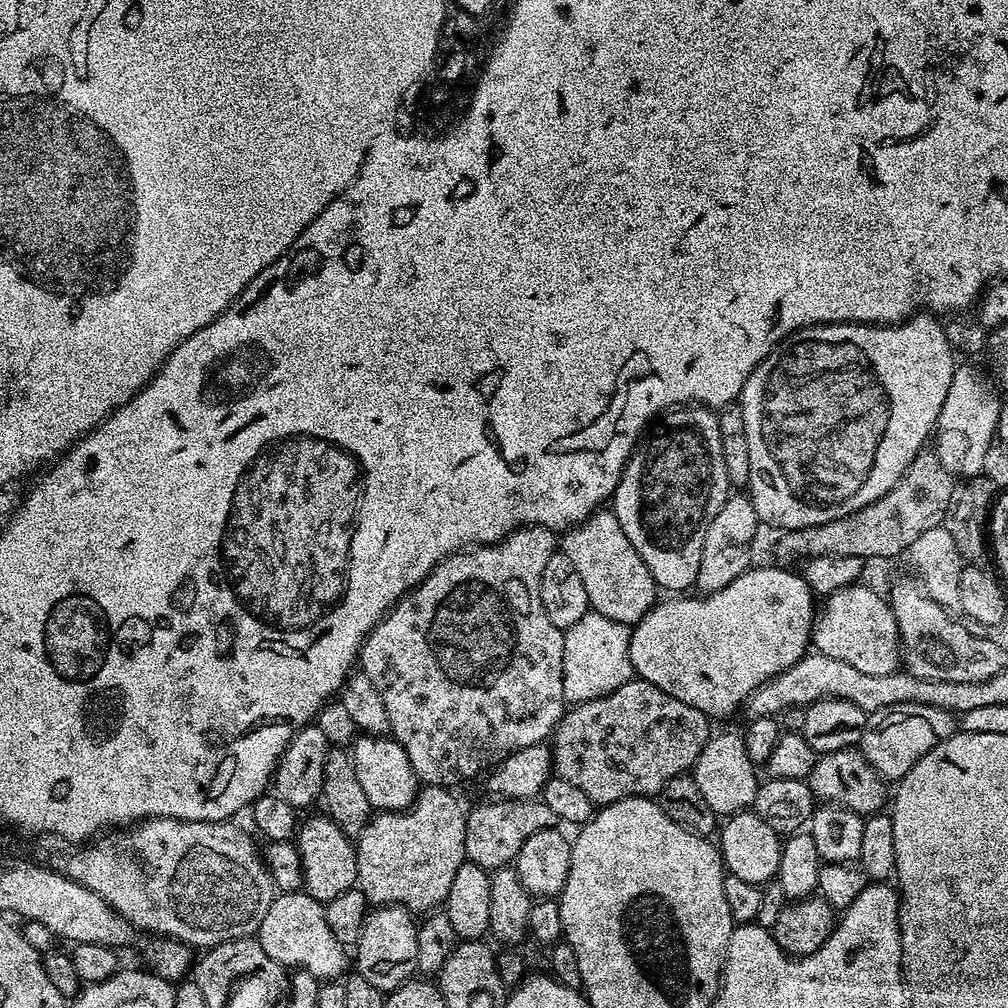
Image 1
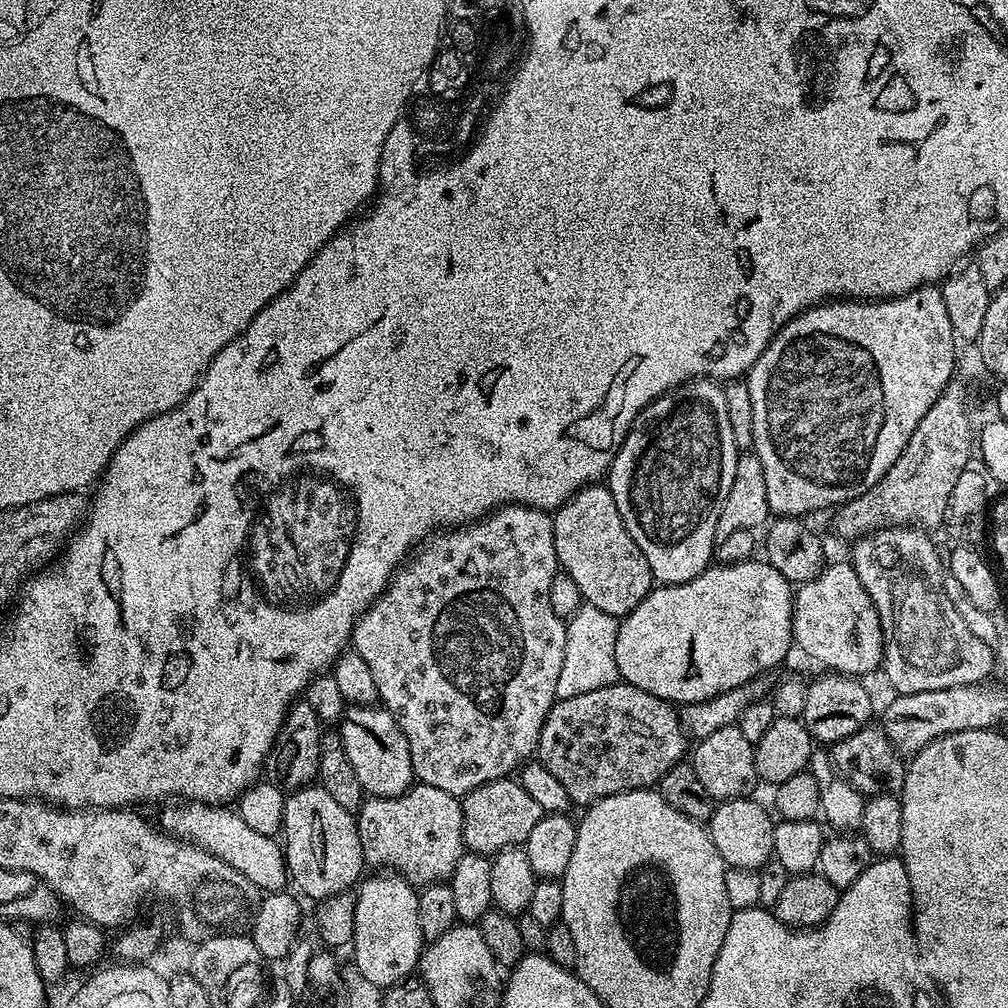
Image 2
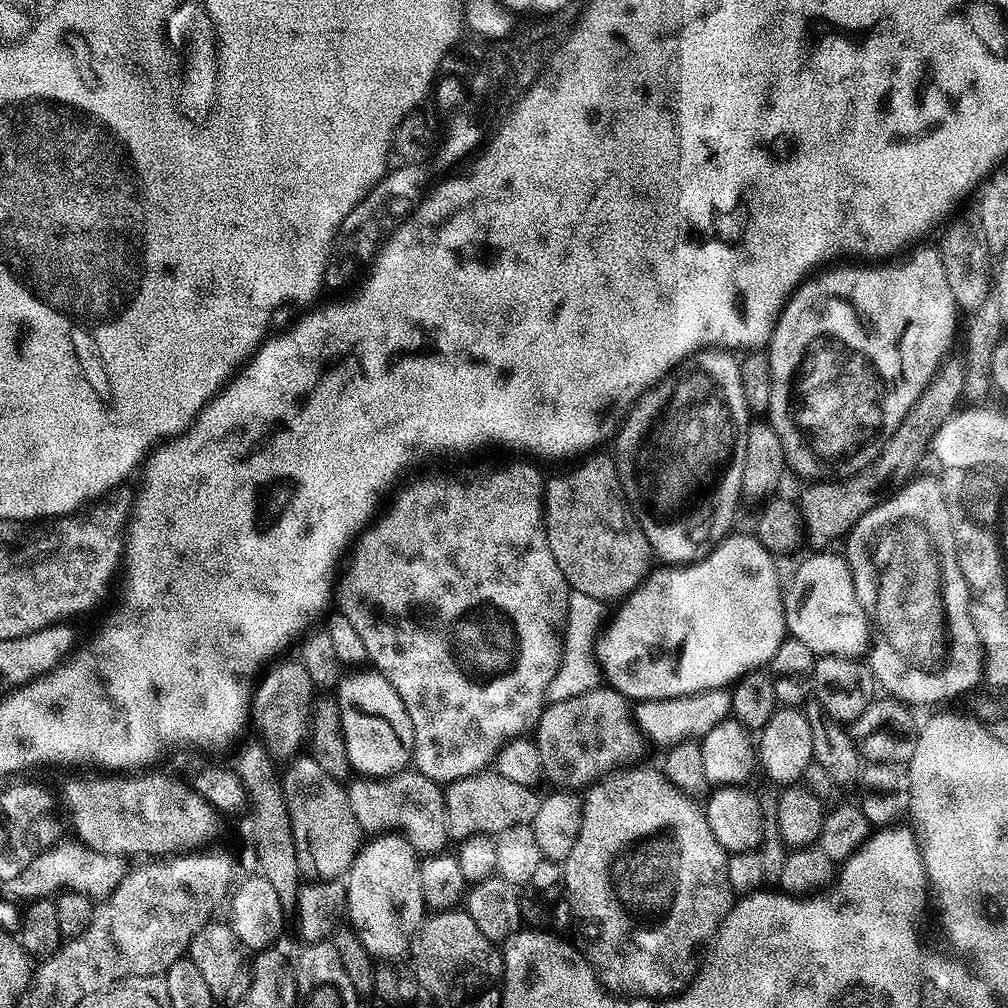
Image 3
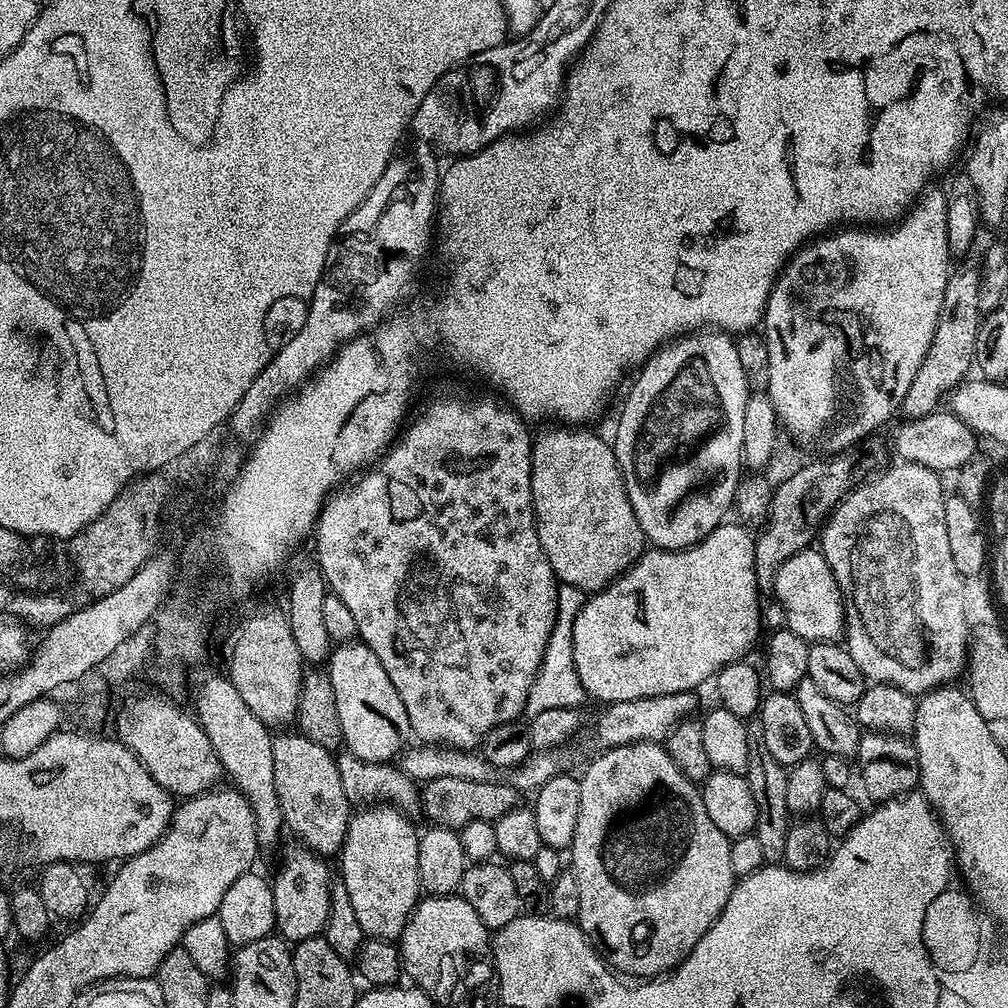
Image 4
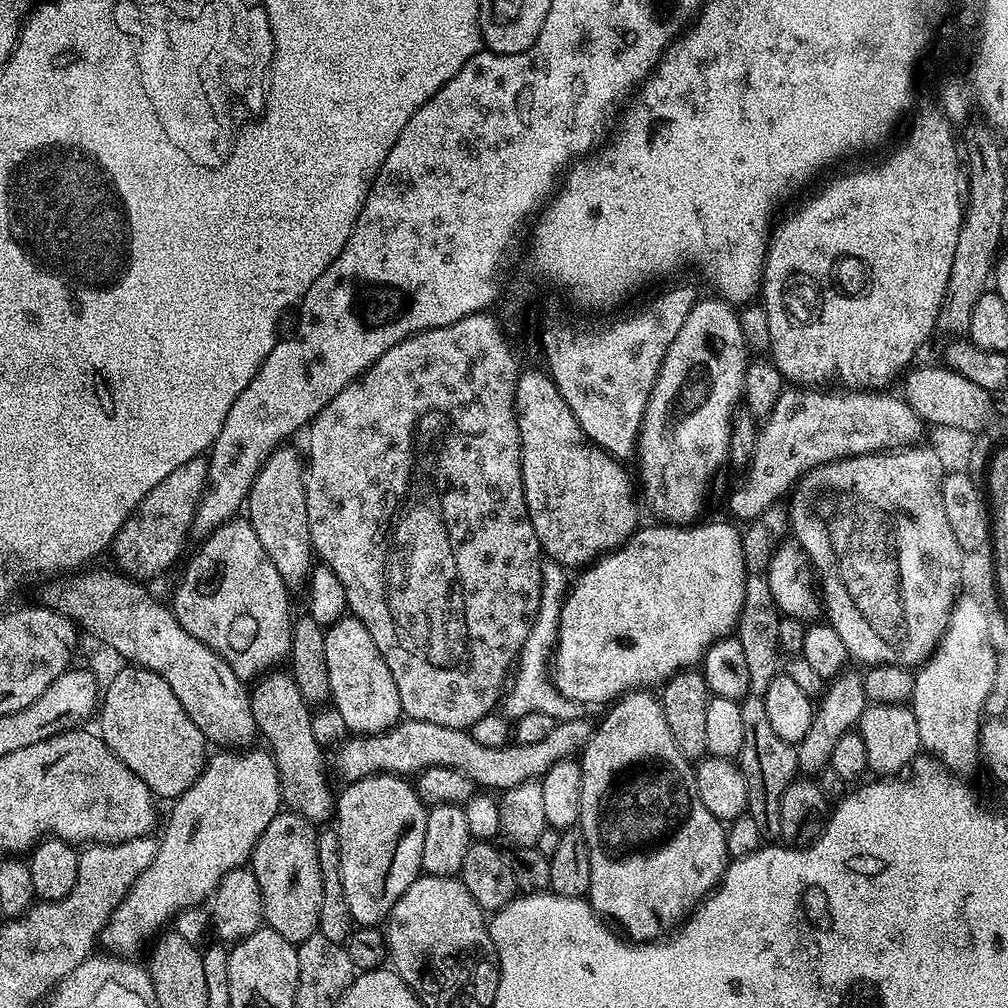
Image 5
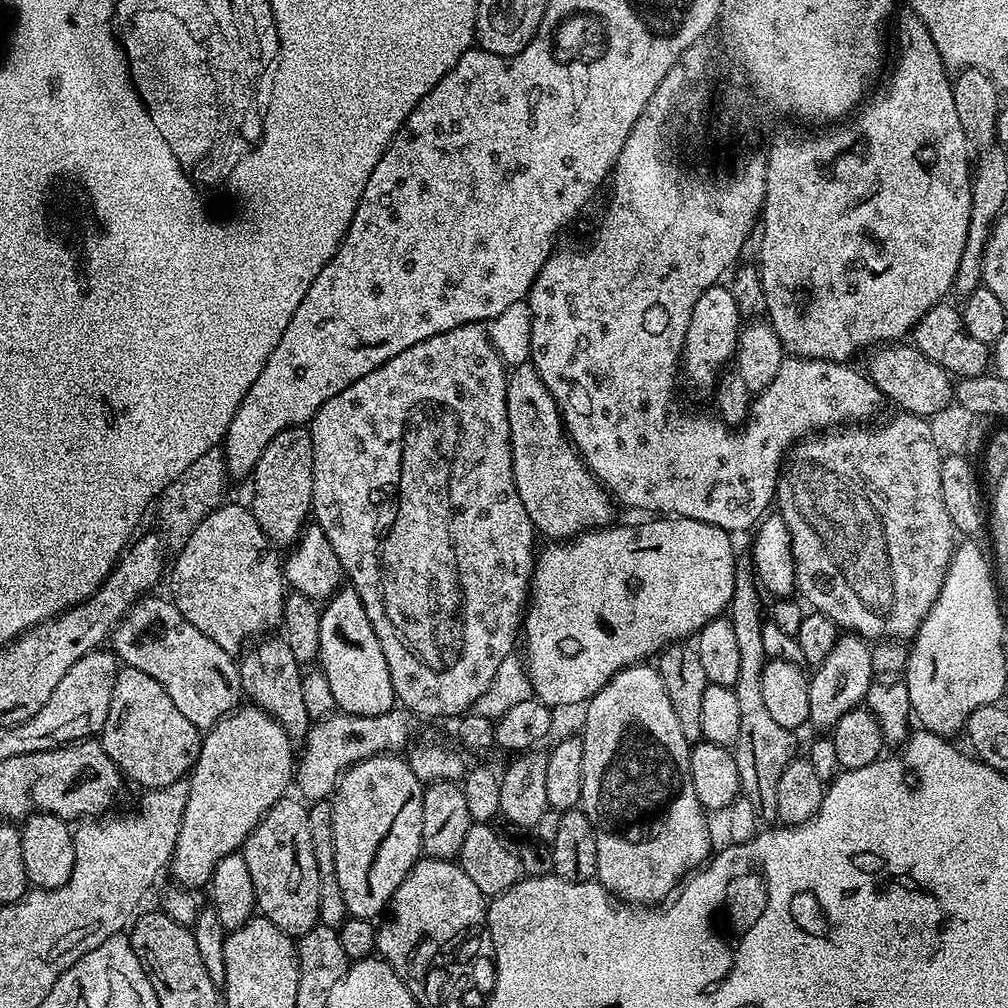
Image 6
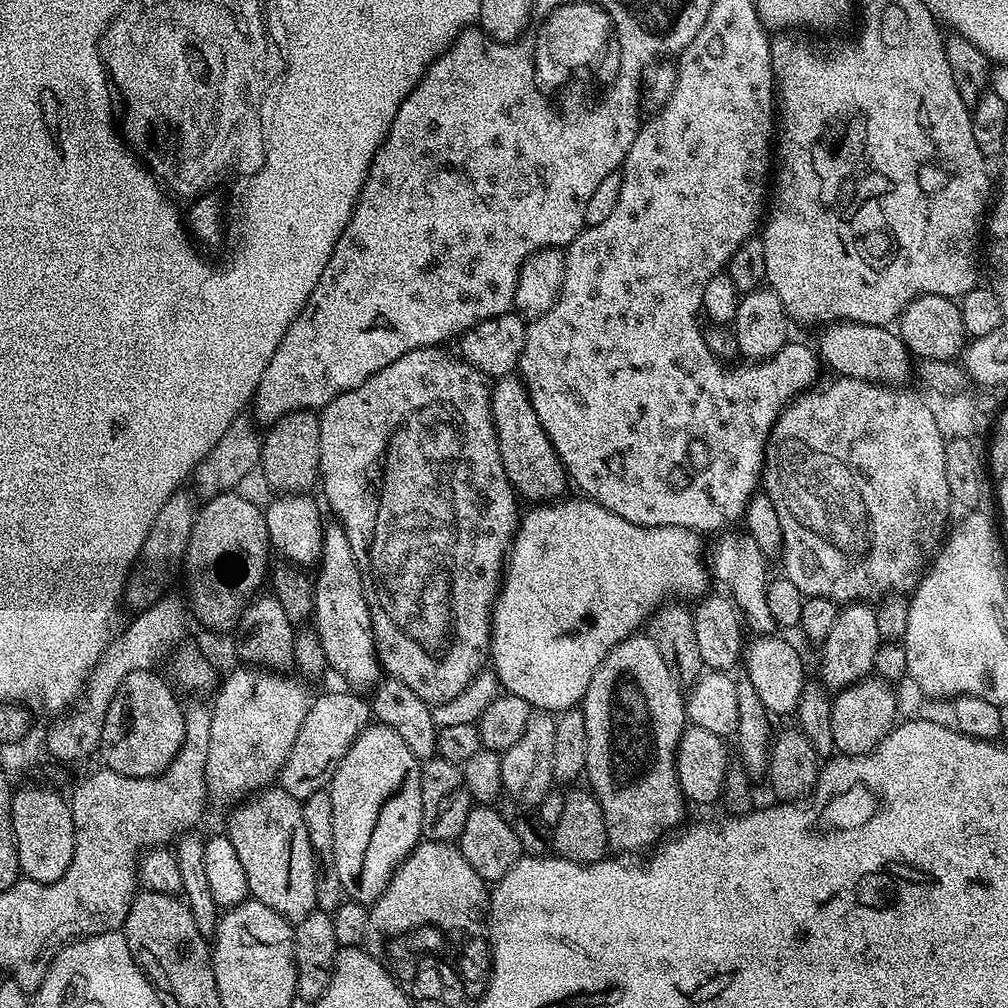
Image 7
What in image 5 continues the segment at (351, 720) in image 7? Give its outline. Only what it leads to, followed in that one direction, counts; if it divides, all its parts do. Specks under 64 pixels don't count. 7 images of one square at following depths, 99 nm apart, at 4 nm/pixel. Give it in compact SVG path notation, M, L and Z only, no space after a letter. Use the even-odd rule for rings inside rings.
M587 715L573 720L561 720L553 723L550 734L546 734L546 738L539 742L510 742L505 748L495 748L474 742L471 731L462 728L434 726L434 722L404 718L393 728L379 732L376 736L349 735L335 753L336 768L344 782L377 774L408 778L425 772L428 768L453 768L462 770L462 774L466 774L466 778L470 778L481 789L503 790L522 782L539 780L546 774L546 770L550 770L550 766L554 766L554 762L575 757L592 737L594 724L590 720Z

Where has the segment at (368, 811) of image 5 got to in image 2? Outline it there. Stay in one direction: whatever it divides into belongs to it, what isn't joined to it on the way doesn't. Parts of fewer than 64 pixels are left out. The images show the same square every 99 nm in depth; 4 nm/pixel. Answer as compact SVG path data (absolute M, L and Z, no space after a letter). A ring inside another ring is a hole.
M388 870L385 876L365 875L359 881L358 891L355 893L356 905L354 906L354 938L350 945L351 959L362 970L374 986L381 990L392 987L409 979L408 976L417 971L420 963L420 953L426 947L426 941L422 934L422 926L418 926L418 892L412 884L395 871Z

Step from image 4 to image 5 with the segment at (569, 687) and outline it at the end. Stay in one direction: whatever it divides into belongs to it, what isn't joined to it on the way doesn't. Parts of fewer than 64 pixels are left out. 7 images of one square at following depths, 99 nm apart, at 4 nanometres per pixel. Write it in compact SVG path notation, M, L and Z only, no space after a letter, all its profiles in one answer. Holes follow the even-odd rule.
M541 559L540 569L542 570L540 605L532 620L530 634L520 651L520 659L515 665L510 687L502 700L503 715L513 722L521 720L526 714L534 714L535 712L546 714L554 722L573 720L586 715L585 705L566 698L566 694L558 691L553 673L550 671L560 633L562 606L570 587L570 576L557 560Z

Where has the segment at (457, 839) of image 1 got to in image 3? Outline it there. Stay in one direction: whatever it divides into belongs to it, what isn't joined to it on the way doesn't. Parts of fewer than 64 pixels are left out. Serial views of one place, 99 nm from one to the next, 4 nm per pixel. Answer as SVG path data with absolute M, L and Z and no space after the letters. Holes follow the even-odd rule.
M405 770L398 775L353 779L348 789L351 809L361 831L368 836L403 834L414 852L429 856L441 853L450 837L445 824L444 793L435 780L421 772Z

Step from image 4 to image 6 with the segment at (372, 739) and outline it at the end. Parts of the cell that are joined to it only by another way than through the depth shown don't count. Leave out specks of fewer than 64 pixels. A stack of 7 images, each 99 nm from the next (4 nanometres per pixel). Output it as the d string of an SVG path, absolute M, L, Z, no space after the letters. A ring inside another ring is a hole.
M351 586L341 587L320 609L320 655L319 667L324 673L326 682L330 682L330 691L334 693L334 702L340 712L349 712L351 716L377 716L386 714L397 703L394 686L390 682L390 666L386 666L386 654L382 654L382 642L366 618L362 598Z

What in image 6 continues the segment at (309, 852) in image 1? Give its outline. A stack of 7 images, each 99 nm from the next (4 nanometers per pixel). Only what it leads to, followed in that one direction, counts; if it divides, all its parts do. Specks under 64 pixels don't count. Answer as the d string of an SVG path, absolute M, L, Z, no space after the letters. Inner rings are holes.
M272 634L267 638L257 639L239 657L238 663L243 695L247 699L249 696L252 699L249 701L255 707L269 712L280 723L282 730L286 730L286 734L292 741L303 741L308 735L310 721L302 699L302 686L304 685L302 665L294 658L294 650L290 650L290 646L286 646L286 642L279 635Z

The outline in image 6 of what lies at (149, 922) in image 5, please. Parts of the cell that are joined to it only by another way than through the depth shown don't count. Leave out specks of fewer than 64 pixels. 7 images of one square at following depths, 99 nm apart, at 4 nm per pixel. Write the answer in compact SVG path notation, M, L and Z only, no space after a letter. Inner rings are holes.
M255 706L244 707L229 712L203 733L200 753L191 770L186 810L182 814L182 826L170 861L170 872L176 875L175 883L189 890L200 890L203 884L205 887L211 881L218 862L231 852L243 849L244 840L256 829L256 823L269 808L285 799L287 792L284 791L294 780L294 741L269 712Z

